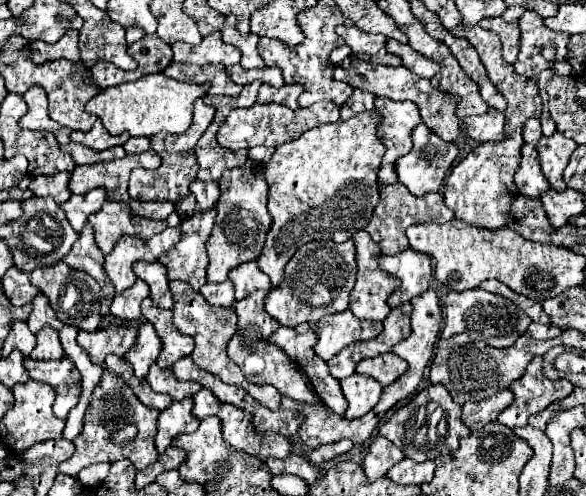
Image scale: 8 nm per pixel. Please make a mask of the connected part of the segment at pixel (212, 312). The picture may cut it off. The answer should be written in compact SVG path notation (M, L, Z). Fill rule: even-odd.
M172 280L170 282L170 290L172 290L172 296L174 296L174 326L182 332L182 334L188 334L194 338L194 352L190 354L192 360L202 368L202 370L208 370L216 376L222 378L222 382L226 384L234 384L234 386L242 386L244 390L248 390L248 394L252 394L252 398L256 398L260 404L264 404L266 408L270 410L278 410L280 406L280 394L274 386L258 386L258 384L252 384L244 378L244 374L240 372L240 368L228 358L226 354L226 346L230 342L230 338L234 336L236 332L236 310L234 306L212 306L206 302L206 298L202 298L200 292L192 290L188 286L188 282L182 282L182 280Z

